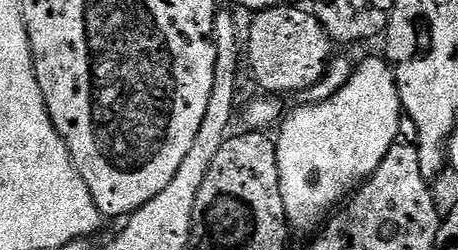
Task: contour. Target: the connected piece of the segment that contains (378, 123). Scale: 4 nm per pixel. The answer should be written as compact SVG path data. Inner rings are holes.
M379 58L357 62L350 81L346 81L346 85L342 85L342 89L338 89L334 97L321 103L309 102L308 107L300 107L294 112L291 110L279 124L280 136L275 136L274 142L278 157L282 201L289 228L296 230L297 227L300 231L315 232L325 216L337 205L343 204L360 184L370 178L374 169L382 165L382 157L390 153L390 145L394 145L394 137L398 137L402 108L398 97L398 85L391 66L387 58Z

